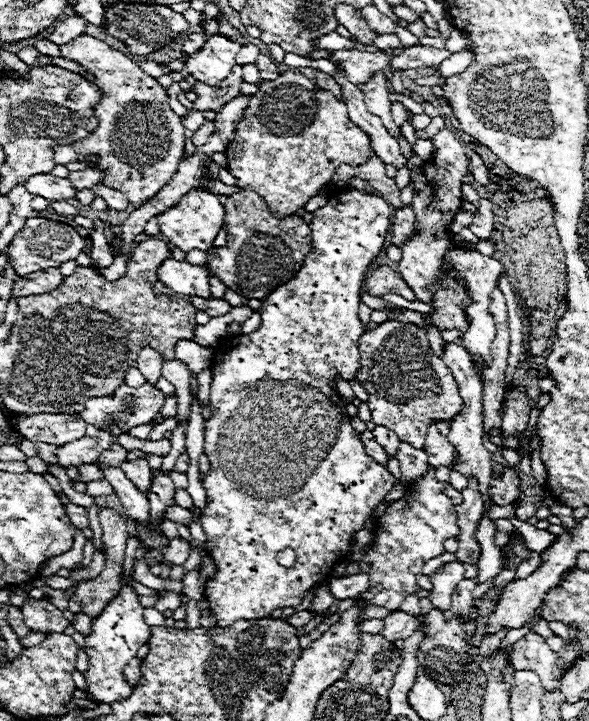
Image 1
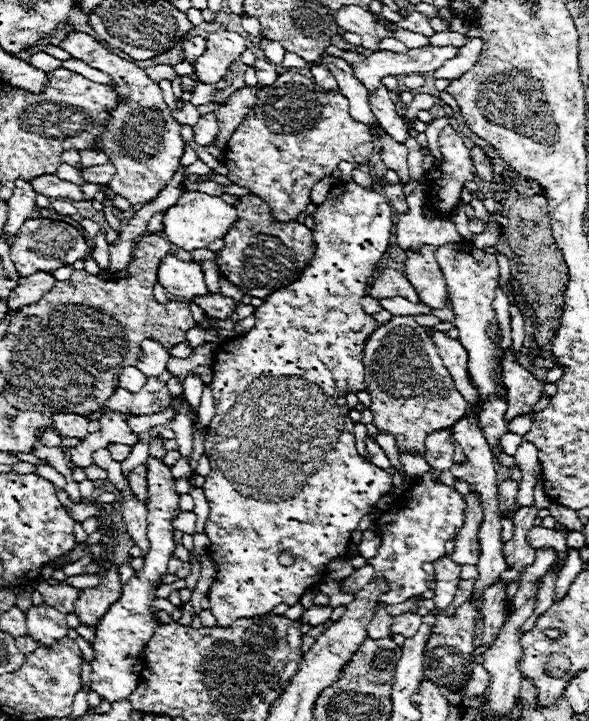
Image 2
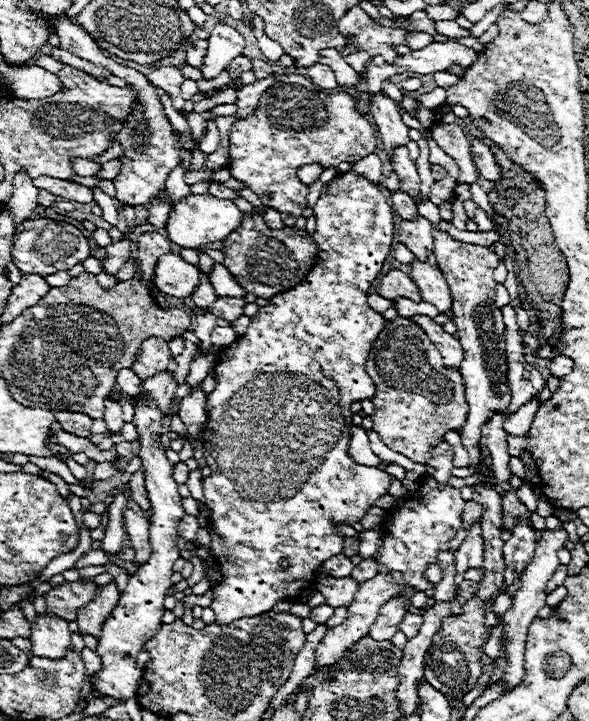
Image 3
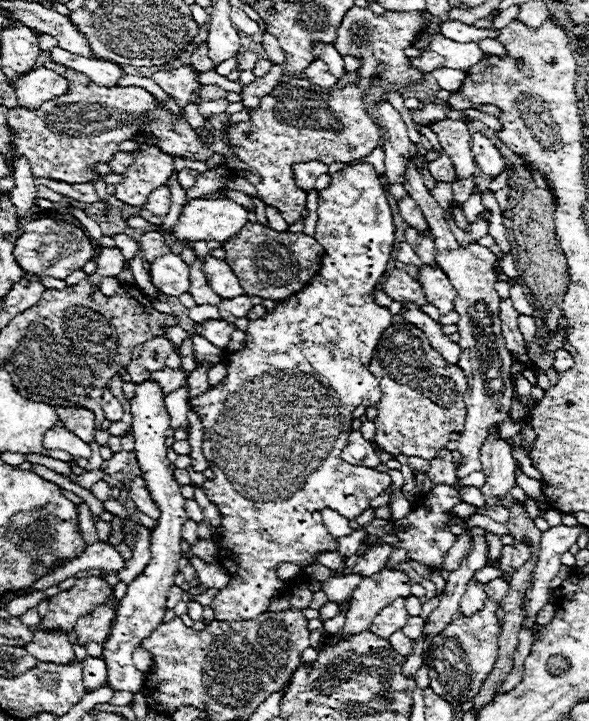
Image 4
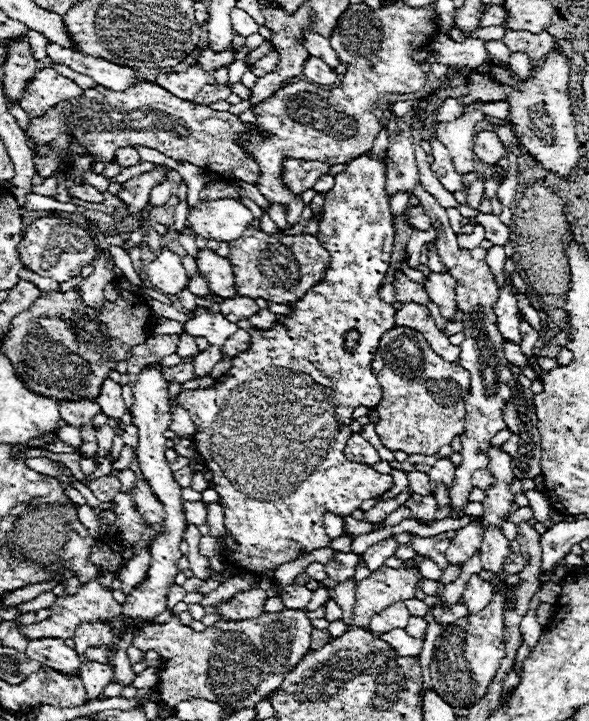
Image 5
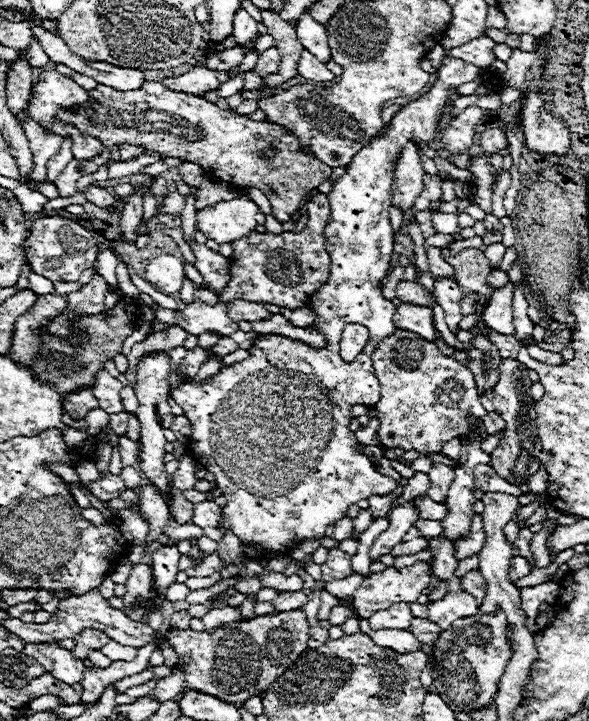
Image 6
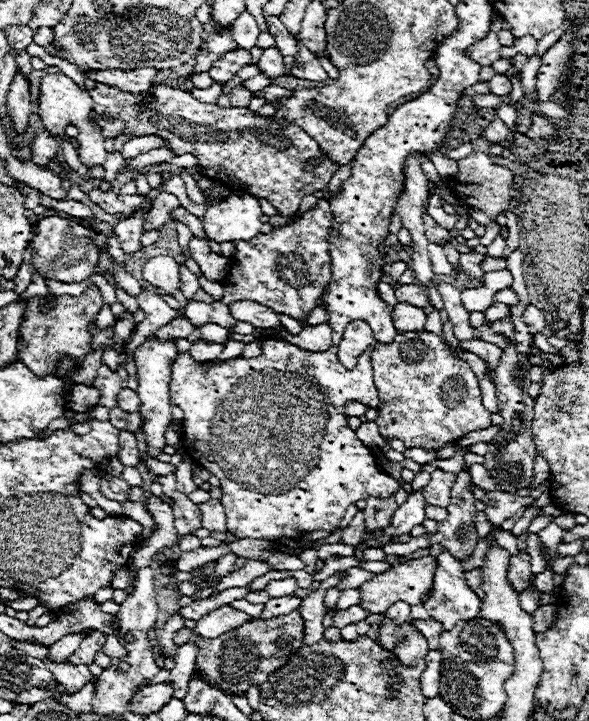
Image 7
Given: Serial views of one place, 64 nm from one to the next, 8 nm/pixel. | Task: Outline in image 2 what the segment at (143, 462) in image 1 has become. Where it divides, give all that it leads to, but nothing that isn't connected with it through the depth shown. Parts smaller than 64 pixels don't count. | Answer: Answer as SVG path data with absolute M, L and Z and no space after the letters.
M146 464L136 466L130 474L128 474L128 482L132 492L146 502L146 494L148 494L148 478L146 478Z

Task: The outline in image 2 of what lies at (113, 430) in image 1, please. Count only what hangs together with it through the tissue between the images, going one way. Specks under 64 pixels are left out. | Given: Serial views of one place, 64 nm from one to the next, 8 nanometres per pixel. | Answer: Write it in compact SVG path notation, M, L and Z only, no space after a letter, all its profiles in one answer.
M148 380L144 384L144 388L140 392L128 392L124 388L118 388L104 404L98 412L88 414L86 418L92 420L100 420L104 416L104 410L110 408L114 412L120 412L120 416L124 420L128 420L128 416L148 416L148 414L156 414L164 408L168 408L170 404L170 396L168 396L168 388L158 380Z

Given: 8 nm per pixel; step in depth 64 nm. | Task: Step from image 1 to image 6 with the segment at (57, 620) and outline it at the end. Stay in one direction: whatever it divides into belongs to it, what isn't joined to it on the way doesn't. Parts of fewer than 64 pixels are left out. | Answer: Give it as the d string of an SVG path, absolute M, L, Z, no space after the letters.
M44 642L44 644L26 644L24 652L36 658L44 670L52 672L58 680L66 684L82 682L84 662L74 658L70 650L64 650L58 642Z

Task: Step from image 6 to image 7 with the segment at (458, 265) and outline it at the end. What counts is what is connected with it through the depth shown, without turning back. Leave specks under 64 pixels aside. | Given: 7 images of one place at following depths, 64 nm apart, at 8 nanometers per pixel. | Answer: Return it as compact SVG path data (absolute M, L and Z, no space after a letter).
M468 252L468 254L460 254L460 268L466 276L470 276L472 280L482 280L484 278L484 270L482 270L482 262L484 262L484 254L478 254L478 252Z

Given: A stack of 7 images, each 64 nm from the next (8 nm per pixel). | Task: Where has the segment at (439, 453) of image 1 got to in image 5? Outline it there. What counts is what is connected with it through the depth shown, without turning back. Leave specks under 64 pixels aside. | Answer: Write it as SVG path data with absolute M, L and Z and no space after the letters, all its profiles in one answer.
M440 458L440 460L436 460L436 464L430 468L428 476L430 476L432 490L434 490L438 484L452 486L452 482L454 482L454 464L452 464L448 458Z

